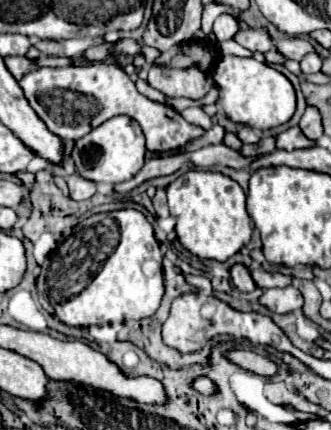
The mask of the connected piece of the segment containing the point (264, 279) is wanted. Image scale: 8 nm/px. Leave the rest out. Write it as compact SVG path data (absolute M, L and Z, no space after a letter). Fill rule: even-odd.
M254 266L250 268L250 276L258 288L284 288L290 282L290 276L284 276L278 272L270 274L270 272L264 272L262 268L254 268Z

